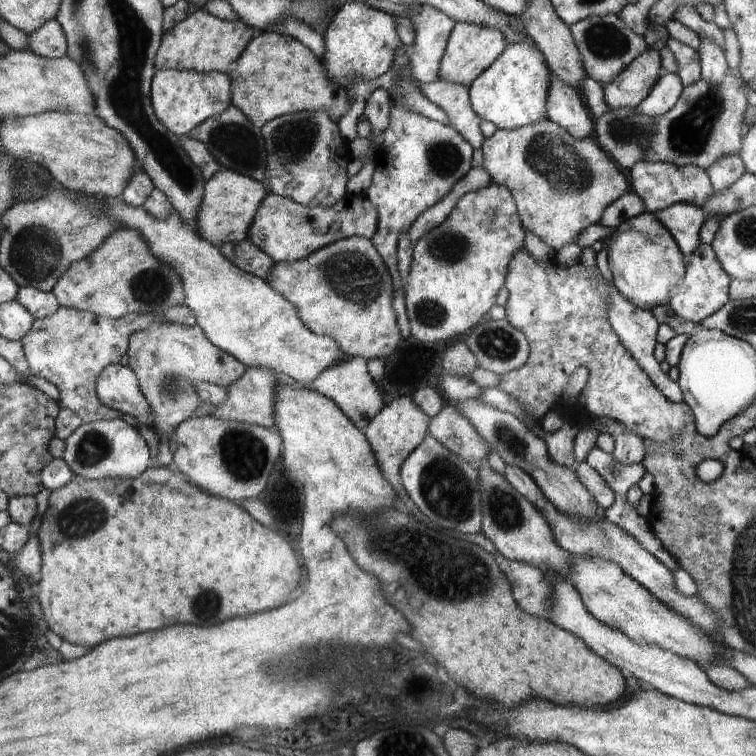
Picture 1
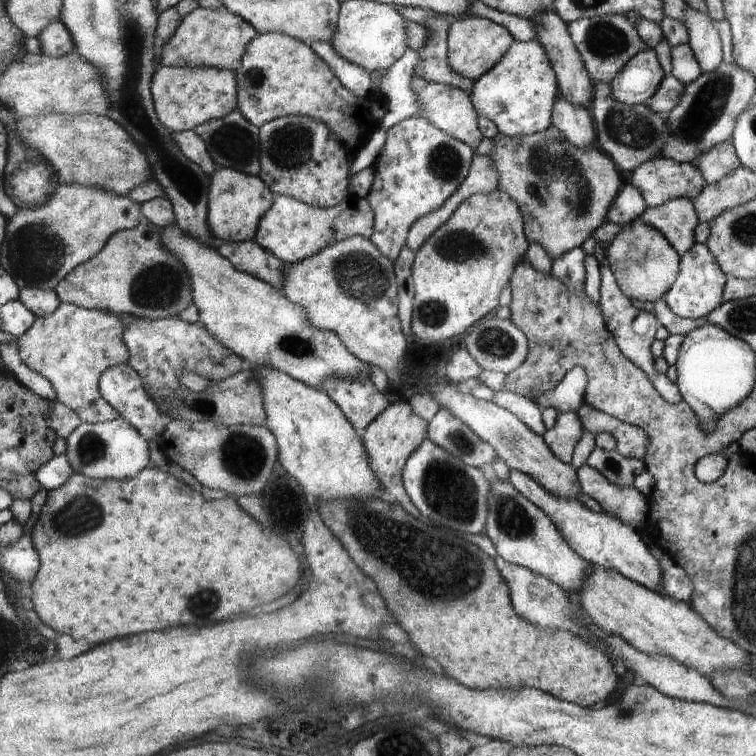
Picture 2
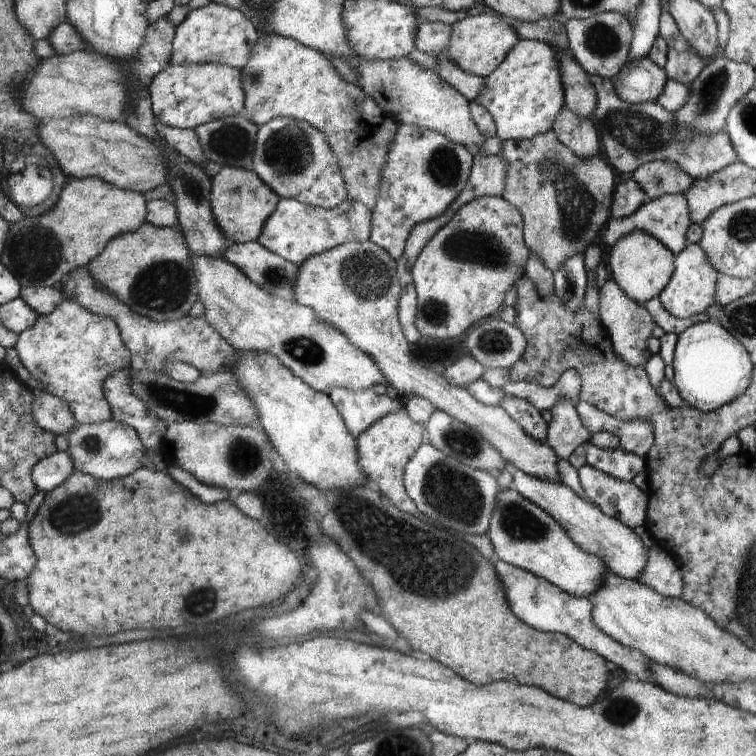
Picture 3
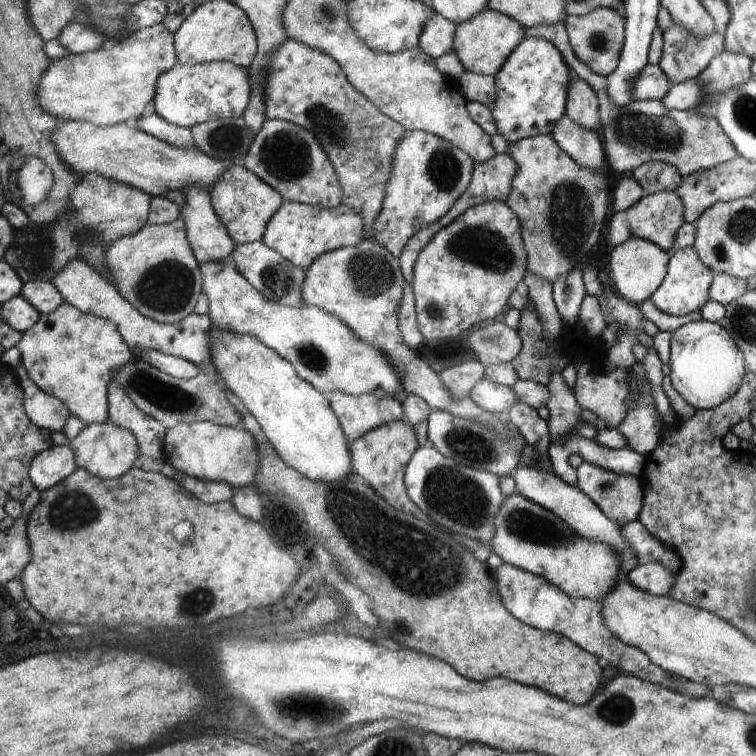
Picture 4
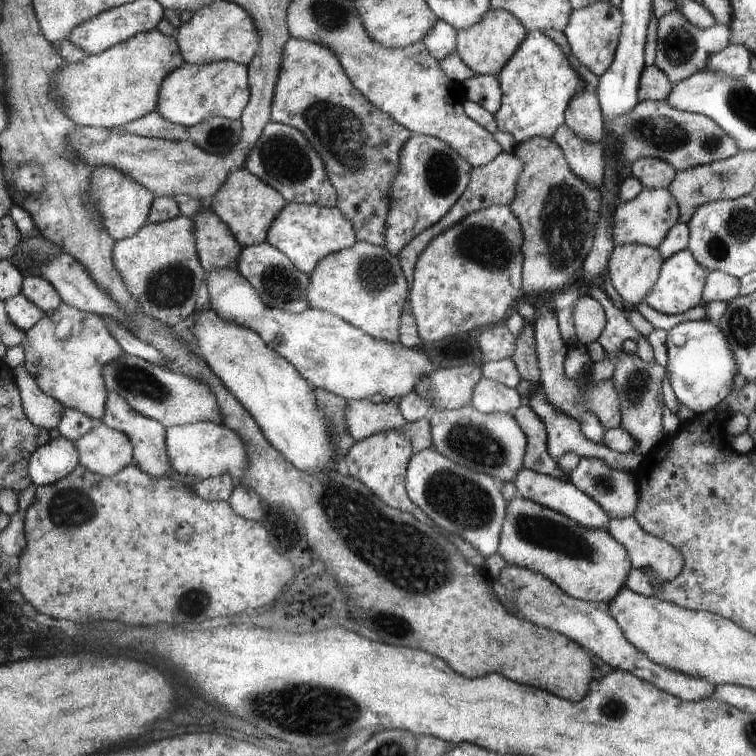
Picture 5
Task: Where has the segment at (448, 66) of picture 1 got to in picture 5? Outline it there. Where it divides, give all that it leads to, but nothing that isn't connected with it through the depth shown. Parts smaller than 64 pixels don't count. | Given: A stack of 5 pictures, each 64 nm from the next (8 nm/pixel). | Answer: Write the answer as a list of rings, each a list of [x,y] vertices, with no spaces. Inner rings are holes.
[[[491,8],[481,21],[466,30],[457,31],[457,50],[462,62],[478,75],[499,76],[528,36],[525,25],[510,11]]]

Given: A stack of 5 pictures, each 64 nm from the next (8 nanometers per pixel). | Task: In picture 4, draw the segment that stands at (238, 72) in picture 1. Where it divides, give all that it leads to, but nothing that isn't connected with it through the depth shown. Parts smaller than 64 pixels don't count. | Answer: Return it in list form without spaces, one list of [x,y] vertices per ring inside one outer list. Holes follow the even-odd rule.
[[[287,38],[270,58],[268,82],[264,90],[266,94],[265,115],[268,120],[278,119],[292,122],[302,126],[304,130],[310,130],[312,136],[318,138],[318,144],[325,148],[333,162],[334,170],[339,175],[343,188],[342,204],[362,214],[366,226],[365,239],[374,241],[374,220],[382,210],[384,188],[386,188],[386,182],[390,178],[390,168],[392,168],[392,156],[396,152],[398,142],[408,132],[405,126],[390,118],[389,115],[382,114],[375,103],[370,102],[361,91],[358,91],[349,81],[344,68],[337,59],[332,58],[325,51],[316,50],[294,39]]]

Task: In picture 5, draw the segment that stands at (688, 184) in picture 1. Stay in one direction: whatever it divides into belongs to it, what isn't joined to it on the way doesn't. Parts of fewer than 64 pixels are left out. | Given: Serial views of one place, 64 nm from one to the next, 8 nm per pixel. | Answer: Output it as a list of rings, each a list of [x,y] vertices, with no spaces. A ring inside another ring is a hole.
[[[642,158],[641,161],[634,162],[631,169],[632,176],[637,178],[643,188],[648,188],[648,190],[668,188],[677,177],[675,168],[660,158]]]

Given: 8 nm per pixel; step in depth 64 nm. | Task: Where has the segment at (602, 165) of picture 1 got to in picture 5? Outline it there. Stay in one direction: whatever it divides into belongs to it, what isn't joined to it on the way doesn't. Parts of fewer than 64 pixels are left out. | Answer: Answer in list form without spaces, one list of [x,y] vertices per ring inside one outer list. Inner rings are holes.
[[[533,136],[517,144],[512,153],[525,163],[518,177],[517,196],[509,204],[525,231],[525,285],[522,288],[524,292],[553,296],[578,279],[585,257],[589,256],[597,237],[602,192],[574,174],[564,151],[550,138]]]

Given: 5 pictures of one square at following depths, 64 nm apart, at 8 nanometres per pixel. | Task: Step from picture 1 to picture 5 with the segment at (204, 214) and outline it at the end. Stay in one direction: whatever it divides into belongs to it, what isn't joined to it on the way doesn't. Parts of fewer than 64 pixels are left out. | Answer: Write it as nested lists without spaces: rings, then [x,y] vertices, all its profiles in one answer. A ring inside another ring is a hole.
[[[244,167],[233,170],[228,180],[211,198],[210,208],[229,225],[234,238],[244,246],[257,245],[266,241],[269,228],[280,210],[286,206],[285,197],[275,187],[271,187],[263,179],[259,179]]]

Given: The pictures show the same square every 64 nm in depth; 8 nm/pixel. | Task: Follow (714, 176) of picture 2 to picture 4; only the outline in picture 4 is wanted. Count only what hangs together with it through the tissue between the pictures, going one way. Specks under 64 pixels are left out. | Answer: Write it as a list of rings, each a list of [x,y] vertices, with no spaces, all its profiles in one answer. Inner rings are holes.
[[[565,22],[557,25],[546,24],[524,27],[524,38],[545,38],[554,43],[561,51],[565,62],[585,80],[600,96],[600,115],[602,120],[602,133],[606,138],[606,154],[609,154],[610,166],[624,174],[633,172],[638,166],[648,161],[665,162],[675,166],[681,176],[690,176],[700,170],[714,170],[724,162],[733,161],[739,154],[736,147],[730,142],[720,123],[714,118],[702,118],[690,111],[670,110],[661,100],[645,100],[628,102],[626,106],[616,106],[610,102],[610,94],[606,92],[606,74],[596,74],[586,64],[580,62],[570,43],[565,28]]]

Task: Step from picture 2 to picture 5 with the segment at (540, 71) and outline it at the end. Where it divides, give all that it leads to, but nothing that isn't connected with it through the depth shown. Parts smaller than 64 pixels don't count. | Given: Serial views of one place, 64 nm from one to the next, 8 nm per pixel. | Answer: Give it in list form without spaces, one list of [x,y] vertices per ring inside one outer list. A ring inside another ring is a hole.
[[[529,31],[512,60],[501,70],[501,108],[494,118],[498,130],[509,133],[516,144],[533,136],[552,139],[565,124],[565,112],[572,100],[584,90],[591,90],[568,56],[550,35]]]

